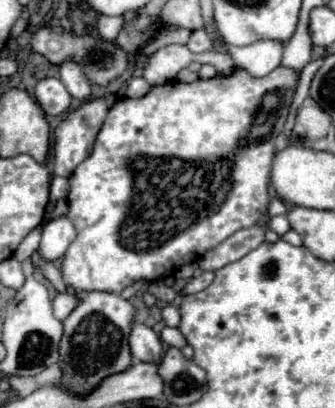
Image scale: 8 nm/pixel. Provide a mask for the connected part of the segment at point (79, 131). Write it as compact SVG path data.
M106 93L98 99L82 101L78 109L70 111L66 115L66 119L60 121L60 125L54 131L54 175L70 177L72 171L76 169L76 165L80 165L90 155L94 139L100 131L100 125L104 123L104 117L106 117L108 109L114 105L114 101L116 101L114 93Z

